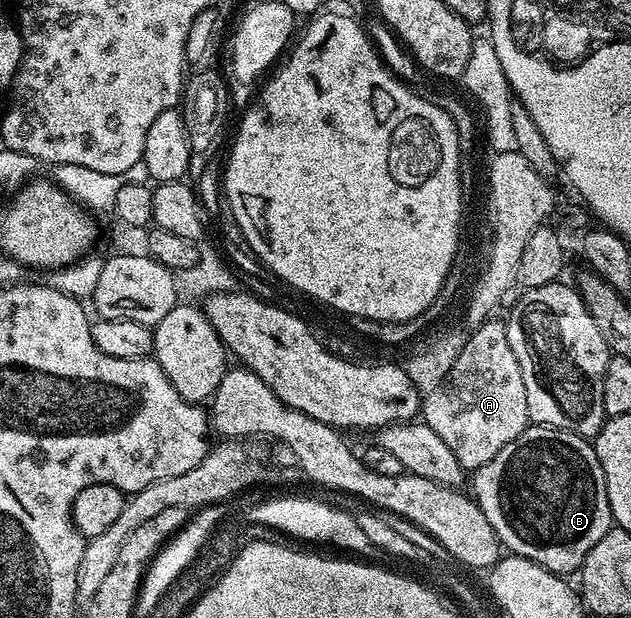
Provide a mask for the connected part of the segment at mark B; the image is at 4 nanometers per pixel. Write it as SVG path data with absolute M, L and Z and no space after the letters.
M528 425L517 440L505 444L489 464L474 471L475 491L473 497L479 503L485 520L507 546L512 555L533 560L549 572L560 576L571 576L582 566L589 548L613 529L611 509L605 492L605 476L597 460L594 445L568 430L555 430L551 426Z

